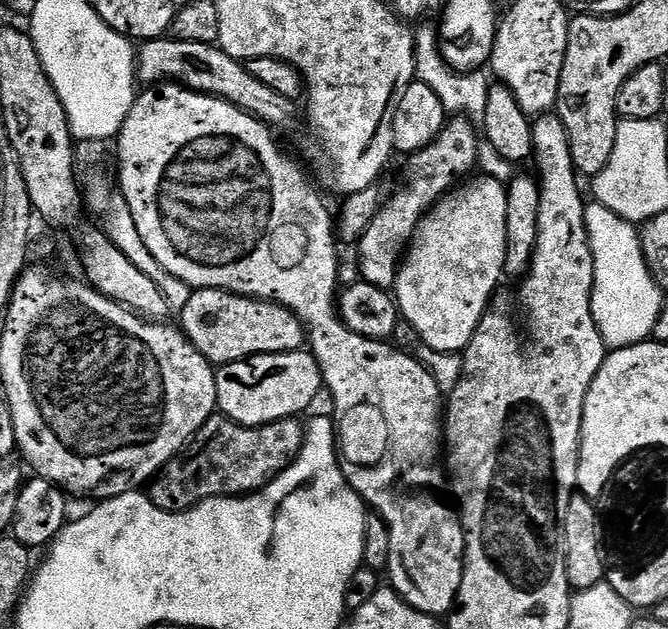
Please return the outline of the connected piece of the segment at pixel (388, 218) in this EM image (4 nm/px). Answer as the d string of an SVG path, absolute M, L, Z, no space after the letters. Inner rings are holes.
M456 114L445 123L443 130L426 147L411 153L408 164L408 185L380 208L376 217L358 239L360 246L360 272L365 281L388 290L396 283L402 257L416 231L420 217L431 209L437 200L457 187L458 179L477 167L479 148L478 128L466 115Z

